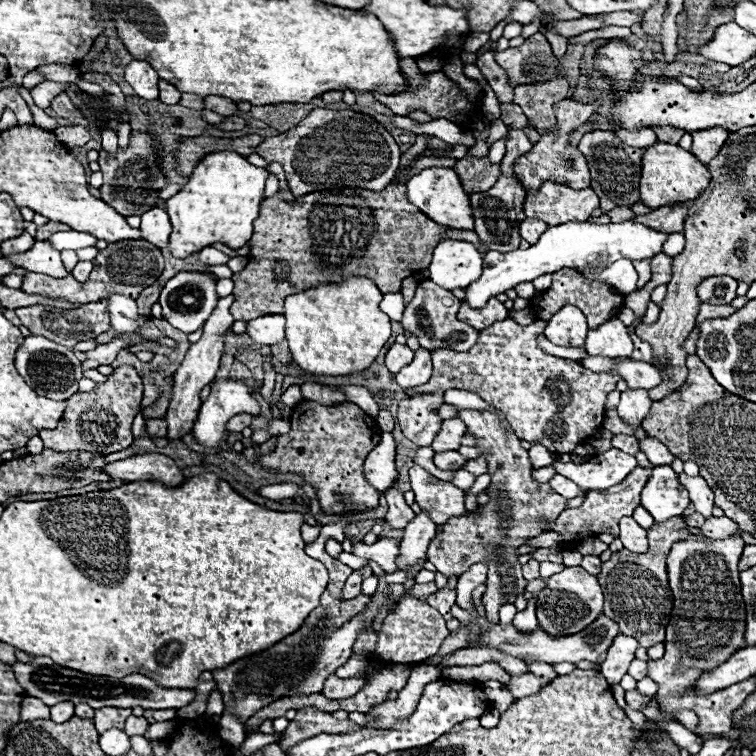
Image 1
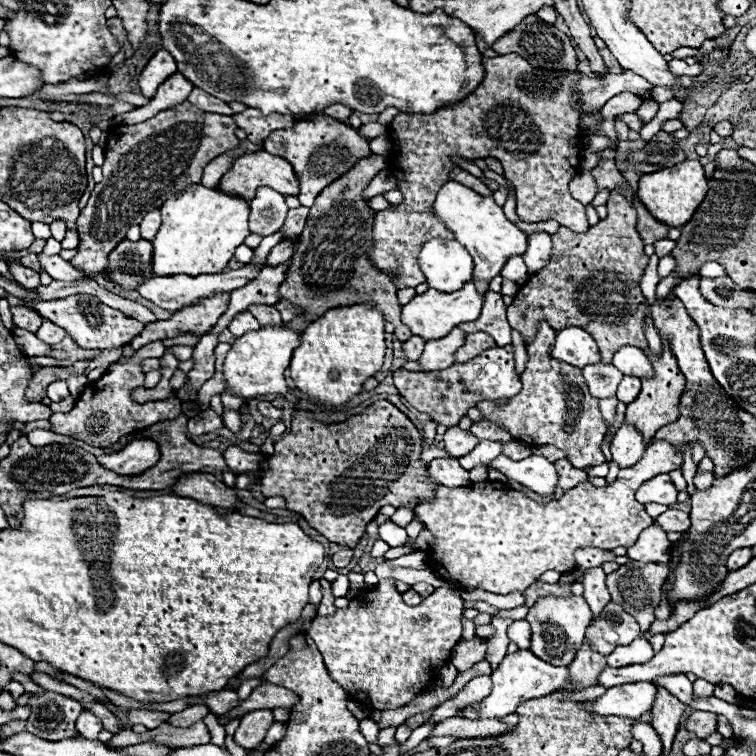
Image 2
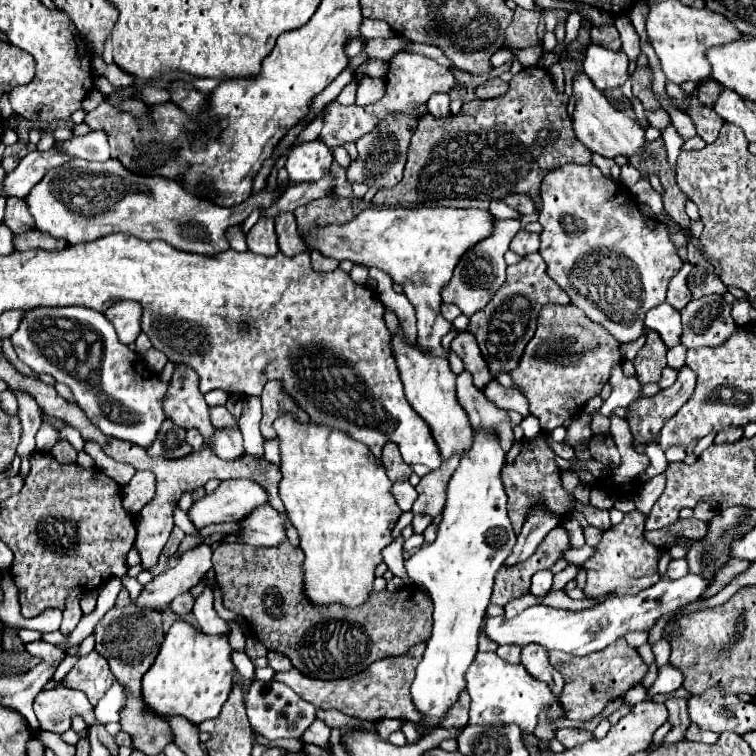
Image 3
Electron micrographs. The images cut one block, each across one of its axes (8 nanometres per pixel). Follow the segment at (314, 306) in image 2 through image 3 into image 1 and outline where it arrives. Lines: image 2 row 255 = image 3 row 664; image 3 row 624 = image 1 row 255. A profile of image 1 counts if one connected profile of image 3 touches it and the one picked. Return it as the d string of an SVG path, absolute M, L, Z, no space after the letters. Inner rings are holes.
M388 184L380 192L364 188L356 188L350 194L310 192L308 196L296 198L296 204L288 204L280 198L280 194L276 194L264 200L260 216L256 218L254 234L250 238L248 266L232 276L236 300L230 306L230 314L234 320L244 322L266 314L284 314L284 300L288 296L300 294L308 288L318 288L322 284L340 284L348 276L370 278L382 294L400 292L404 278L428 268L432 248L436 248L442 240L440 236L444 230L444 226L428 220L428 216L408 202L406 188L402 184Z

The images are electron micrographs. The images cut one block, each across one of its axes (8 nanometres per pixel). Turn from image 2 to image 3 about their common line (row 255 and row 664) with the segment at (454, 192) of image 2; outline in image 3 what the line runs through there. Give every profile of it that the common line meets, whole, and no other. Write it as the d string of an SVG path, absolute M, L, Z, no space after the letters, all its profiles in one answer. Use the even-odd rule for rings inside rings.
M478 652L474 662L466 672L466 688L472 698L470 704L470 722L480 726L502 726L516 724L522 734L534 734L538 726L538 716L546 712L548 722L566 718L564 706L556 700L548 684L536 680L526 672L522 664L510 664L502 660L496 652Z

